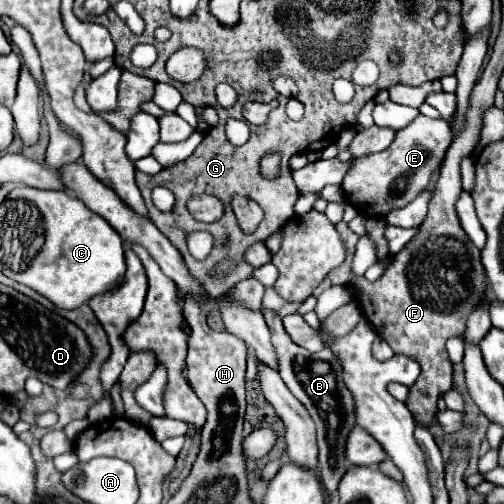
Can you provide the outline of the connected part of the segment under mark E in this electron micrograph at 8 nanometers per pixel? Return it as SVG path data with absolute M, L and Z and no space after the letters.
M417 116L407 128L399 130L393 142L375 154L359 156L351 170L343 178L343 192L349 204L365 218L383 218L395 208L403 208L413 202L429 184L433 170L443 162L445 152L451 144L451 128L447 120Z

